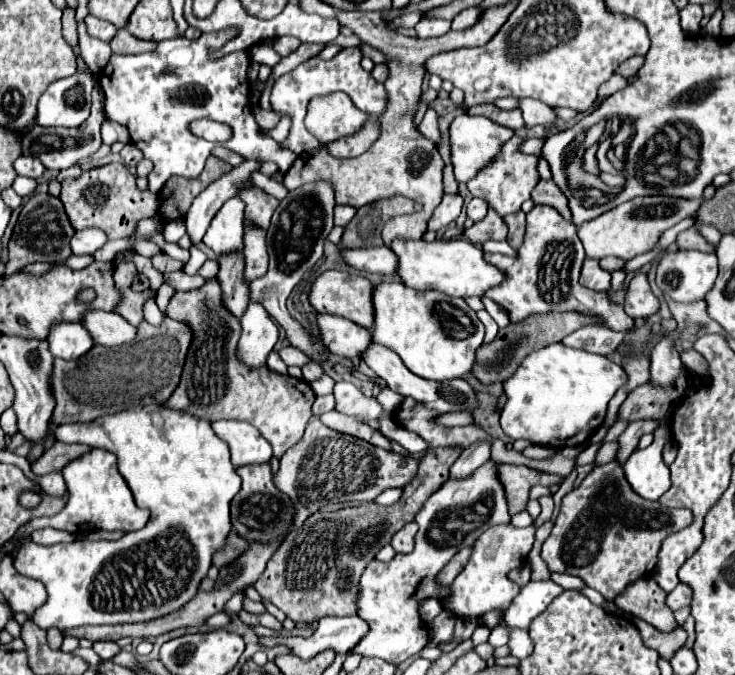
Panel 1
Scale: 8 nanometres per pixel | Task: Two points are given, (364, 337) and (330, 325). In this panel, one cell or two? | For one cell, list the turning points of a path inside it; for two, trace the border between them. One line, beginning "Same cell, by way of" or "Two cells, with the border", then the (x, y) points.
Same cell, by way of (349, 342)

